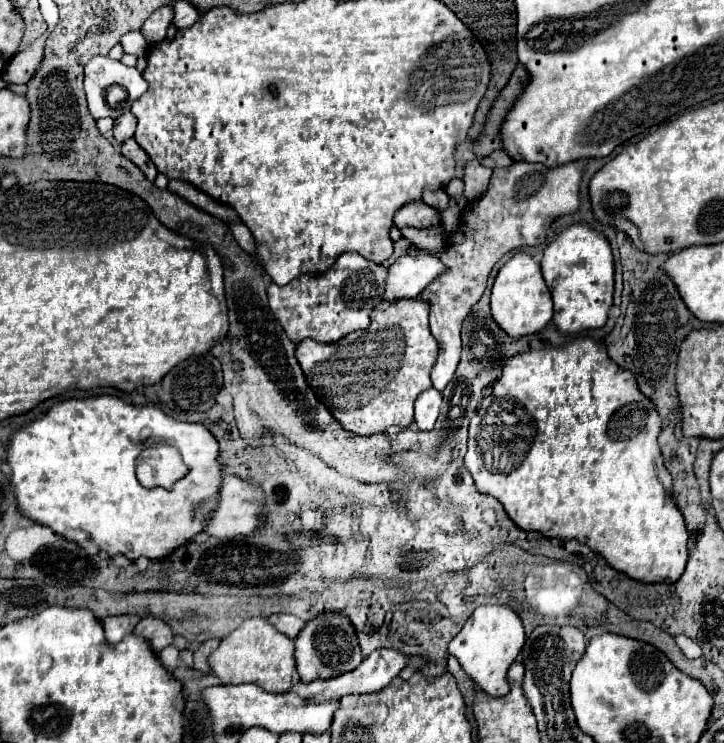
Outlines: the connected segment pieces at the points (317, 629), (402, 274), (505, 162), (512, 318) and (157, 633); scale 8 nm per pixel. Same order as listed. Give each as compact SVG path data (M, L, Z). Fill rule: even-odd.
M336 610L322 612L320 616L306 622L302 632L296 636L296 672L302 682L312 682L316 678L332 678L354 670L362 662L362 650L358 644L356 628L352 622Z
M422 250L416 254L404 254L390 266L384 300L394 302L398 298L416 298L432 280L436 280L436 276L444 272L446 268L436 254Z
M498 150L498 152L492 152L490 156L482 158L482 164L488 168L508 168L512 164L512 158L506 156L504 150Z
M526 252L514 254L498 272L492 286L492 318L510 336L526 336L542 330L552 320L552 298L550 290L542 278L540 264Z
M152 616L150 618L142 618L136 624L134 634L142 636L150 644L150 648L154 652L160 652L162 648L166 648L168 644L172 644L172 636L174 636L172 630L170 630L170 626L164 620L152 618Z

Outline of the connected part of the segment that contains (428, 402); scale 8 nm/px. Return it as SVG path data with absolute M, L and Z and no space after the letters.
M428 388L428 392L422 392L416 400L416 426L420 430L432 430L436 424L436 418L440 414L440 402L442 394L434 388Z

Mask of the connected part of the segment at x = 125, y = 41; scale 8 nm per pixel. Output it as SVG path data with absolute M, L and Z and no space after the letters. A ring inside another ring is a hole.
M134 30L134 32L124 34L120 38L120 44L122 44L122 48L124 48L126 54L136 54L138 58L146 54L146 46L148 46L146 40L144 40L144 36L140 34L140 30Z

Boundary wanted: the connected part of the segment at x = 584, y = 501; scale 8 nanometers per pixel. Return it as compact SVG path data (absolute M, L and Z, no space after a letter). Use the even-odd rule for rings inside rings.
M578 336L570 340L564 346L552 346L552 348L540 348L540 350L528 350L522 354L516 354L506 360L506 366L502 370L502 376L494 382L494 396L500 400L492 400L490 406L484 410L478 410L476 416L470 420L470 438L468 438L468 452L464 456L464 466L470 470L476 488L484 494L492 494L498 498L506 510L506 514L516 520L516 524L522 530L534 530L548 538L576 538L578 542L590 546L594 552L600 552L608 564L624 572L626 576L642 582L676 582L688 560L688 528L684 524L684 516L680 516L680 508L676 508L676 500L672 500L672 476L664 468L658 434L662 428L660 414L656 412L656 406L652 406L652 400L648 400L632 376L630 370L620 368L614 360L610 360L608 350L604 344L594 342L588 336Z

